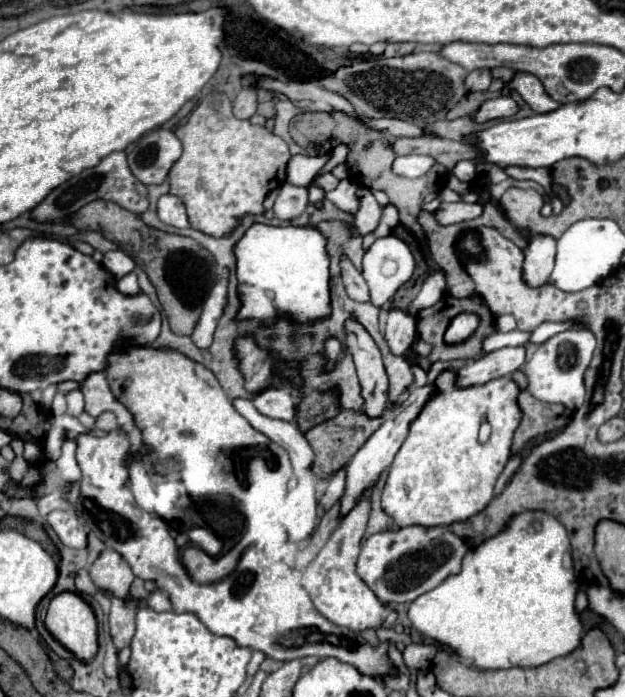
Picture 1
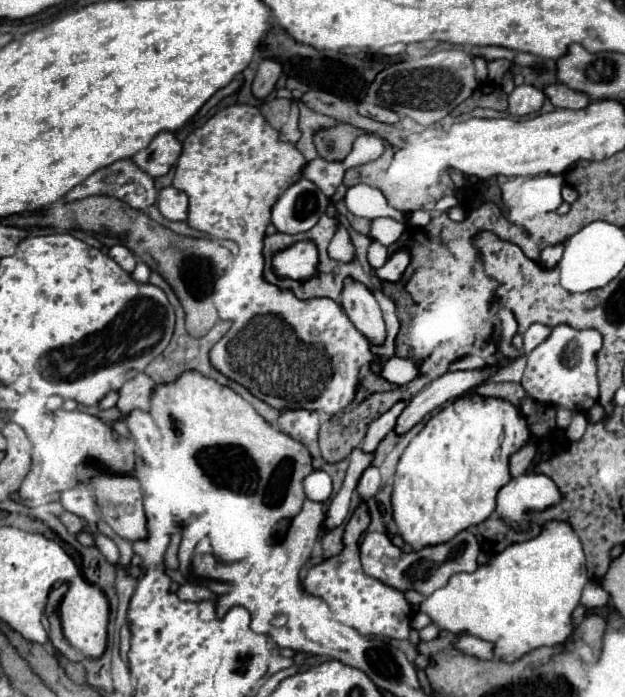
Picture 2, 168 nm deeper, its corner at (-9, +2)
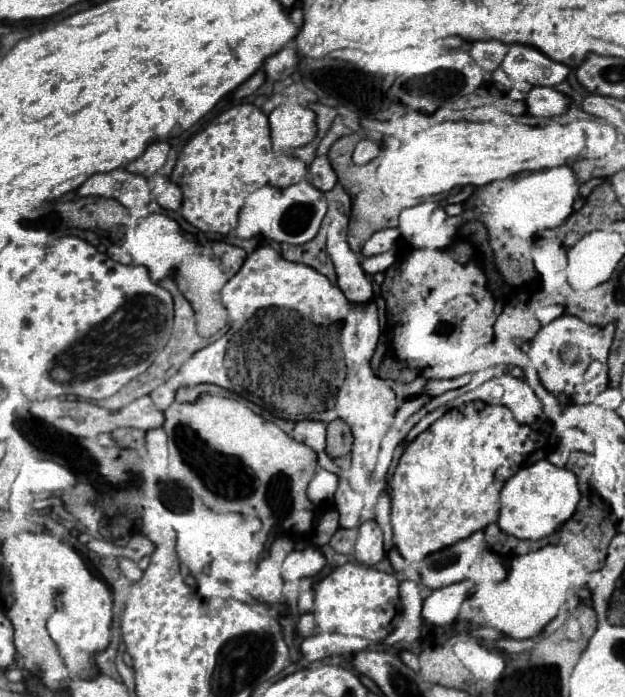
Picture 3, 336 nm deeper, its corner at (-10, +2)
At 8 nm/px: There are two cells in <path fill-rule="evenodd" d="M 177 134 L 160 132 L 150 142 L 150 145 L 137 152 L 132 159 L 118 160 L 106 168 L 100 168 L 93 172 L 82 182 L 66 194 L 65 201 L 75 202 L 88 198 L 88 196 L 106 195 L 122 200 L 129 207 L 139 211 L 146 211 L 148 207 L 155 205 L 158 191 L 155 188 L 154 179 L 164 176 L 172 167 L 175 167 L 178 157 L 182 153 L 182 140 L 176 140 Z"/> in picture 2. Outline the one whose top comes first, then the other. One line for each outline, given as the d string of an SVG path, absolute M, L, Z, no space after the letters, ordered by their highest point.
M160 132L148 147L137 152L131 160L153 179L164 176L175 167L182 153L182 140L176 140L176 137L175 133Z
M131 159L118 160L106 168L100 168L93 172L82 182L78 184L66 194L65 201L75 202L88 198L88 196L106 195L113 196L122 200L129 207L135 208L139 211L146 211L148 207L155 205L156 199L158 198L158 191L155 188L154 179L138 168Z

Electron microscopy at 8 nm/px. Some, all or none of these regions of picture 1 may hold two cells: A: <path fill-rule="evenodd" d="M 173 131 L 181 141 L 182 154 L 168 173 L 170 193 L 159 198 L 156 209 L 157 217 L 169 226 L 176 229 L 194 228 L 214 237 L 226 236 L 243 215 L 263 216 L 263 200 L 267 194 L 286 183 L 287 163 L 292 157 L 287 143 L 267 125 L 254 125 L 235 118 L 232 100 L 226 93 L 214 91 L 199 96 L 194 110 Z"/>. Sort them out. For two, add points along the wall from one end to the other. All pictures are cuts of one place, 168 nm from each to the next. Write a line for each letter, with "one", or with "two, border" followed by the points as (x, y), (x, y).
A: two, border (169, 193), (175, 195), (182, 202), (190, 227)

